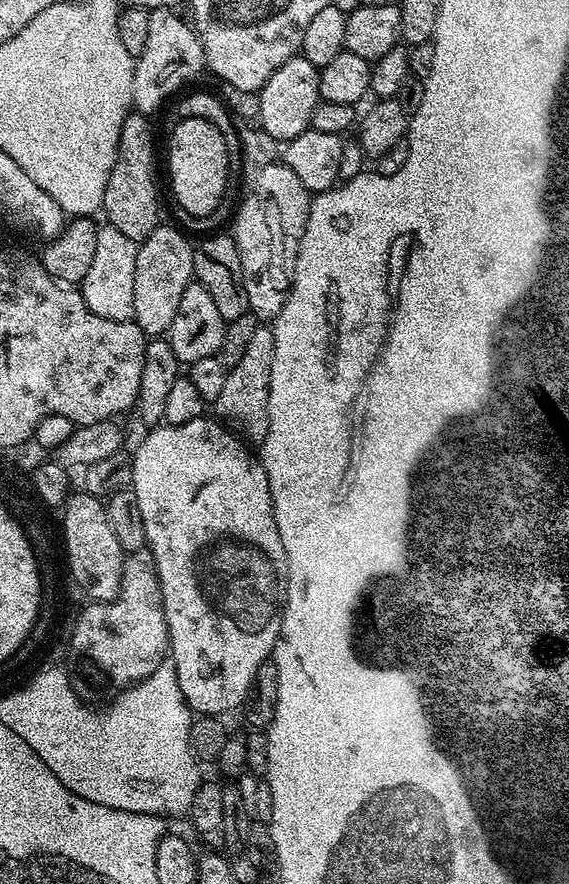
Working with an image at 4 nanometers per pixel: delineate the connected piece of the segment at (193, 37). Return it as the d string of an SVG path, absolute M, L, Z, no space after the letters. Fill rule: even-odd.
M154 8L148 12L148 33L146 46L138 53L135 61L134 86L132 87L132 108L145 114L157 113L161 107L158 100L169 99L171 92L188 84L206 68L204 41L196 32L170 8Z

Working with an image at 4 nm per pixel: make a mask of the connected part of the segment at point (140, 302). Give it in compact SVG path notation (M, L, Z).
M167 222L161 223L148 235L139 241L134 264L134 323L140 327L141 333L152 338L160 338L167 333L172 324L174 314L178 314L178 302L182 302L182 294L186 294L189 284L194 280L194 244L188 241L176 228L171 228Z

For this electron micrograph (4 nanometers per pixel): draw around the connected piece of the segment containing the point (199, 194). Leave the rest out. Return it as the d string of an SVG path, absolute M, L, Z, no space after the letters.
M185 116L175 122L168 140L168 180L172 183L172 196L186 215L208 216L223 202L228 188L226 142L218 134L218 126L206 122L206 118Z

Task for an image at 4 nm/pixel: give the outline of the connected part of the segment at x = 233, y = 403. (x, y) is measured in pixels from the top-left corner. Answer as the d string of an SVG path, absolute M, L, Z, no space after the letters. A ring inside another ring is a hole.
M259 326L254 338L247 343L246 352L238 365L229 368L226 386L214 402L215 415L226 422L231 431L239 434L245 441L263 441L268 433L268 395L270 394L270 374L274 354L274 334L272 328Z

